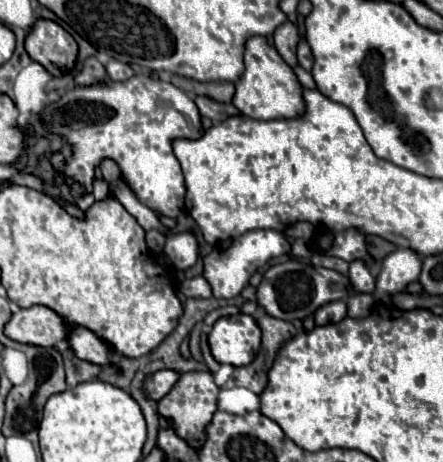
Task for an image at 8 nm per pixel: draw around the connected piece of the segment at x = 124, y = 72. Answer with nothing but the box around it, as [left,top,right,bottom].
[106,61,134,81]

